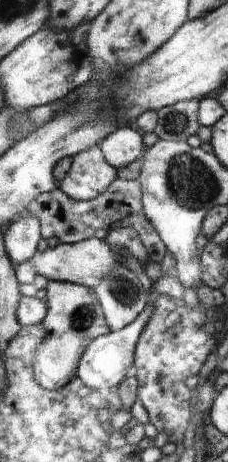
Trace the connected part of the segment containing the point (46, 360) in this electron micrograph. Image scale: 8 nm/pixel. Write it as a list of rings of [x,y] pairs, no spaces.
[[[48,279],[44,290],[47,293],[46,315],[40,323],[44,327],[44,337],[35,352],[32,365],[35,379],[39,382],[40,387],[60,389],[74,375],[77,377],[80,357],[86,347],[98,336],[111,332],[111,327],[108,327],[99,297],[92,288]]]

